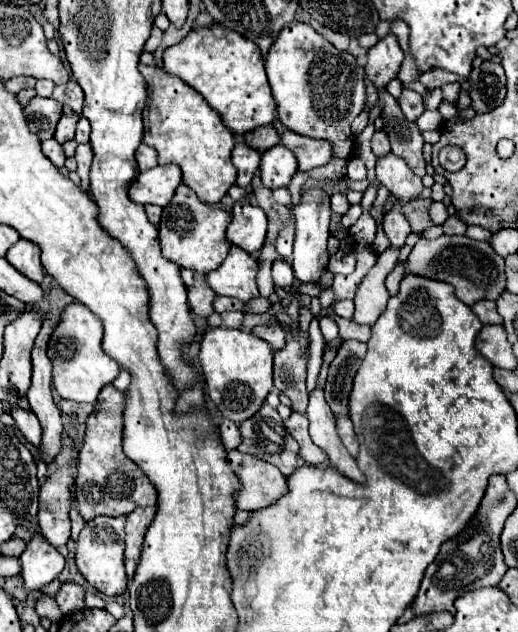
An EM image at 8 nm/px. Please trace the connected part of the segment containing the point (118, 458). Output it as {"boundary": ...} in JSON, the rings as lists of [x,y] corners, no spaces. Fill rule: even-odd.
{"boundary":[[[105,386],[99,392],[93,412],[87,418],[85,442],[79,450],[77,478],[75,478],[75,502],[79,514],[85,520],[93,520],[99,514],[127,516],[135,508],[155,506],[157,490],[145,472],[125,456],[123,452],[123,410],[125,396],[115,386]]]}

